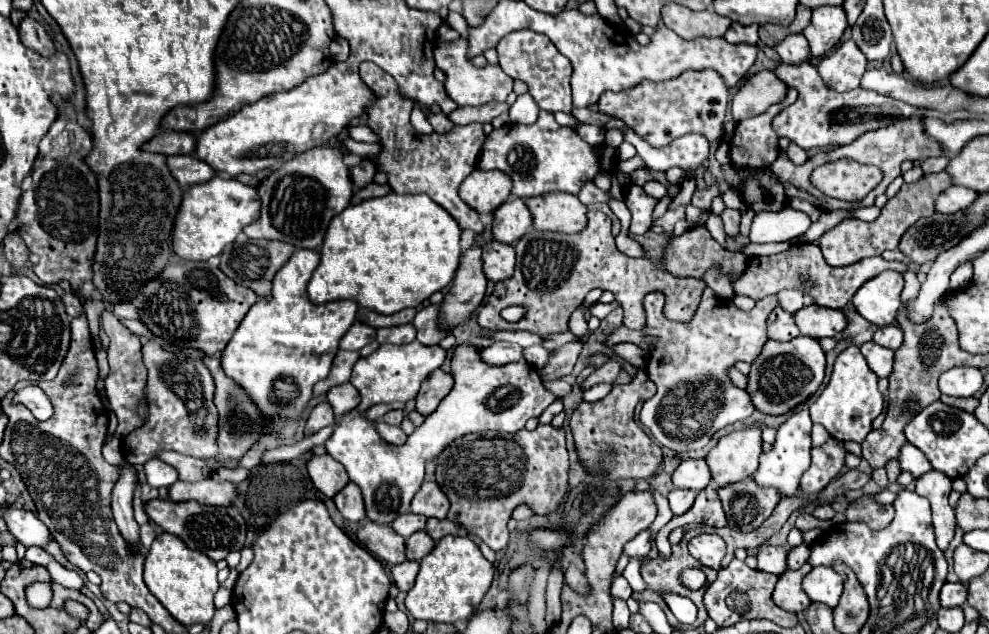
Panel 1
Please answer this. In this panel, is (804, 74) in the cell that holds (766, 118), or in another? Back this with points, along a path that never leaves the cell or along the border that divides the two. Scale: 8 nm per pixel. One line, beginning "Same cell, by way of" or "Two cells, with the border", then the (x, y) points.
Two cells, with the border (778, 114), (784, 108), (791, 106), (797, 100), (797, 91), (795, 91), (795, 88), (789, 87)

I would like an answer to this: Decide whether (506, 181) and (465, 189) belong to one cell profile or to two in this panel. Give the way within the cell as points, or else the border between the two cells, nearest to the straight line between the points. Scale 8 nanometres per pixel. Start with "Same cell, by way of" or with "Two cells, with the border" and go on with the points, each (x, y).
Same cell, by way of (485, 193)

